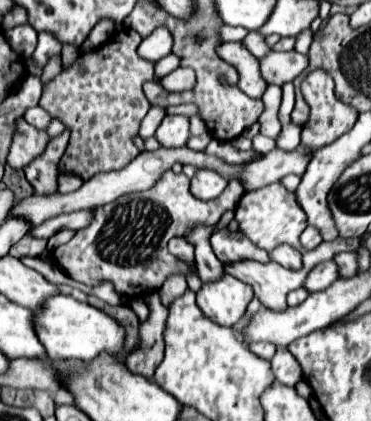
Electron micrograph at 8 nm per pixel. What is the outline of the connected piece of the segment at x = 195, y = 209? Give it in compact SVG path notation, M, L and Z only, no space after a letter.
M166 172L158 184L146 192L126 194L116 202L98 206L92 222L76 230L72 240L58 246L58 266L76 282L98 286L112 282L114 290L124 296L142 296L158 290L170 276L190 276L190 264L172 256L166 248L170 238L184 238L192 226L212 226L226 210L234 210L244 190L236 180L230 180L224 192L214 200L198 200L190 194L190 180L184 174Z

